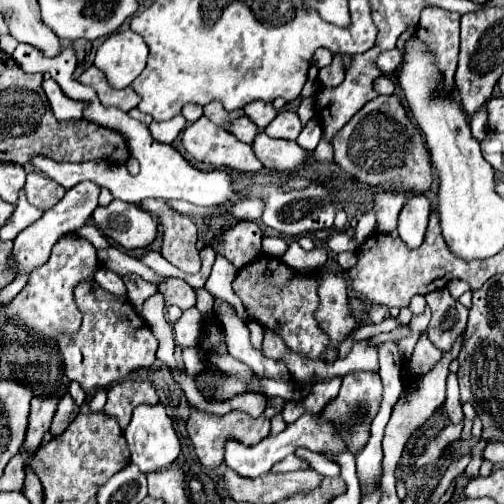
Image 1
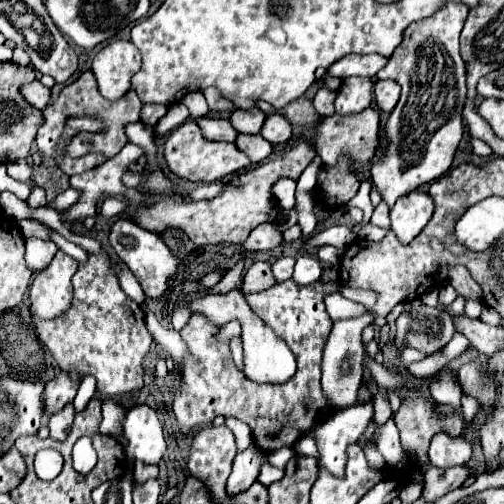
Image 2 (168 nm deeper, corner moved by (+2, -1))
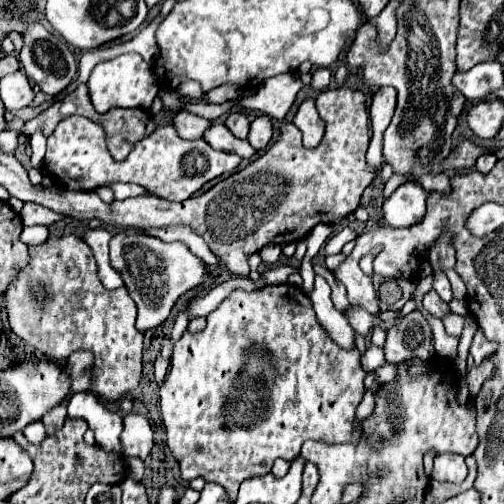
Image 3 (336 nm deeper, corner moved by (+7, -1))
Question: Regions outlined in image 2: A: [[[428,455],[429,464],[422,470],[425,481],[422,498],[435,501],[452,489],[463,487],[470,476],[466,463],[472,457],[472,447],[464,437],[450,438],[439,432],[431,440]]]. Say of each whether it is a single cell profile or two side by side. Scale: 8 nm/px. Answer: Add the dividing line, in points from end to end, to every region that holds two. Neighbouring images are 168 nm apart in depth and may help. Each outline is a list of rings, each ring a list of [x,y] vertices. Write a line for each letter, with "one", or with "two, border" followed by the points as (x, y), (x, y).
A: two, border (429, 464), (439, 468), (465, 466)

